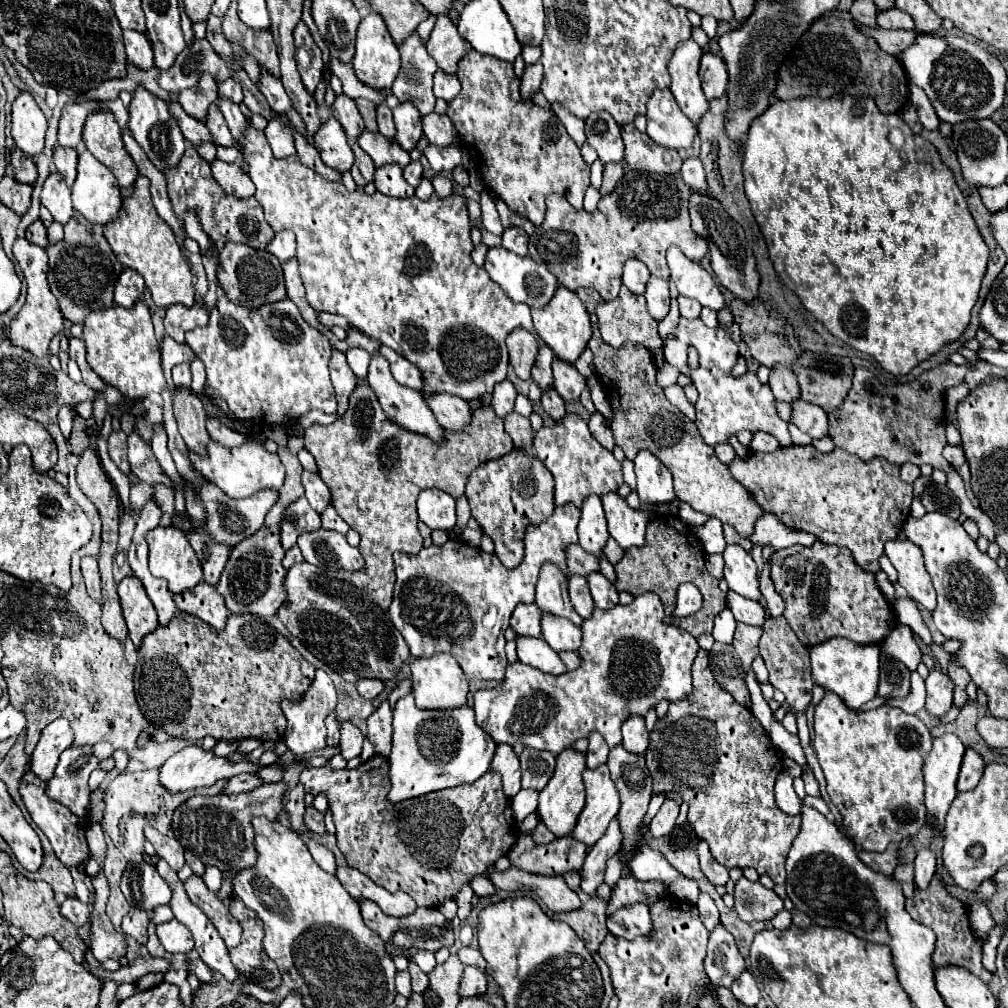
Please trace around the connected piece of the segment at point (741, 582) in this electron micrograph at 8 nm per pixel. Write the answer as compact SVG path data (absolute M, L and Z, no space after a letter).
M734 543L726 545L724 561L724 579L728 581L728 587L748 599L760 601L762 595L758 589L758 571L752 555Z

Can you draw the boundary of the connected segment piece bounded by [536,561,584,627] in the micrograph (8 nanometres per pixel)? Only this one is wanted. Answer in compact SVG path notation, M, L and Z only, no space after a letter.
M544 563L540 569L540 579L536 585L536 605L542 611L568 617L576 627L582 625L584 619L574 611L568 599L568 577L554 563Z

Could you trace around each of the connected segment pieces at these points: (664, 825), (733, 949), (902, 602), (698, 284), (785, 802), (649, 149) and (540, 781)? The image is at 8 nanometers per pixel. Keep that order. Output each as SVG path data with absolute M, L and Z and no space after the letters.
M666 799L664 805L660 807L660 811L656 813L656 817L650 823L650 833L652 837L664 837L672 831L672 827L676 825L676 817L678 817L678 803L674 799Z
M722 925L710 933L704 971L712 987L730 987L738 975L746 971L744 957L740 955L734 937Z
M910 597L896 599L896 601L894 601L894 611L896 611L898 623L910 627L916 635L920 635L920 639L922 639L926 645L932 645L930 631L928 631L926 623L922 621L922 615L920 615L920 611L918 611L914 599L910 599Z
M670 247L666 259L670 267L670 281L676 283L680 295L692 297L712 311L720 311L724 307L724 295L700 263L690 261L678 247Z
M782 771L776 779L776 787L774 787L774 795L776 795L776 803L784 813L792 813L792 815L800 815L802 813L802 801L796 795L794 787L792 787L792 777Z
M634 125L622 127L622 139L626 147L626 163L630 169L648 173L678 173L682 159L676 149L664 149L656 145L646 133L638 131Z
M526 749L520 755L520 763L522 763L522 787L542 791L554 773L556 755L552 755L548 751Z

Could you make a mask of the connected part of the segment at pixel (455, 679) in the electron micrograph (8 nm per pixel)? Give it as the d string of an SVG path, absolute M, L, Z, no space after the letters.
M436 653L432 657L414 659L410 663L410 669L412 669L412 693L420 709L454 709L466 705L468 679L452 655Z

